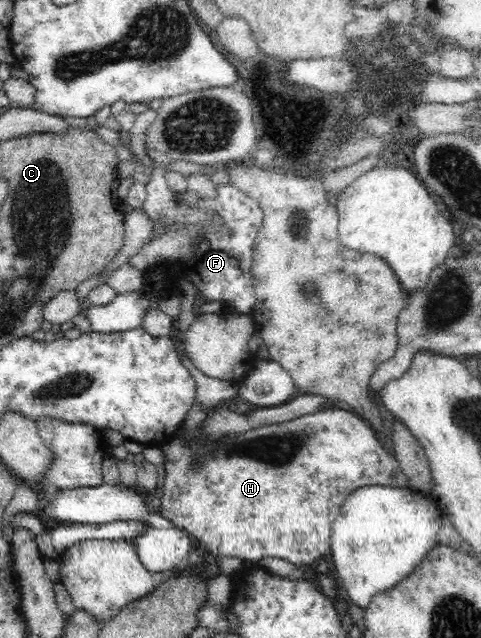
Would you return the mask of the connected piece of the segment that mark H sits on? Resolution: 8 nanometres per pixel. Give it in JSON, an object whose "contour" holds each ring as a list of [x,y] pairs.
{"contour":[[[343,405],[330,406],[315,413],[297,417],[291,421],[283,423],[264,425],[255,429],[248,429],[242,432],[233,432],[220,437],[214,444],[205,440],[201,434],[189,434],[187,432],[177,431],[170,439],[159,445],[161,455],[163,456],[163,493],[159,497],[158,514],[165,520],[169,521],[175,528],[185,531],[185,534],[191,535],[193,540],[199,545],[207,547],[211,553],[221,557],[239,557],[243,561],[258,562],[265,557],[275,557],[275,559],[285,559],[293,565],[307,565],[312,561],[319,560],[330,551],[331,525],[339,515],[340,509],[345,499],[356,491],[365,486],[384,485],[395,488],[403,488],[407,485],[407,478],[401,472],[401,467],[397,464],[397,459],[393,458],[379,444],[373,434],[374,431],[362,419],[347,413],[349,408]]]}

